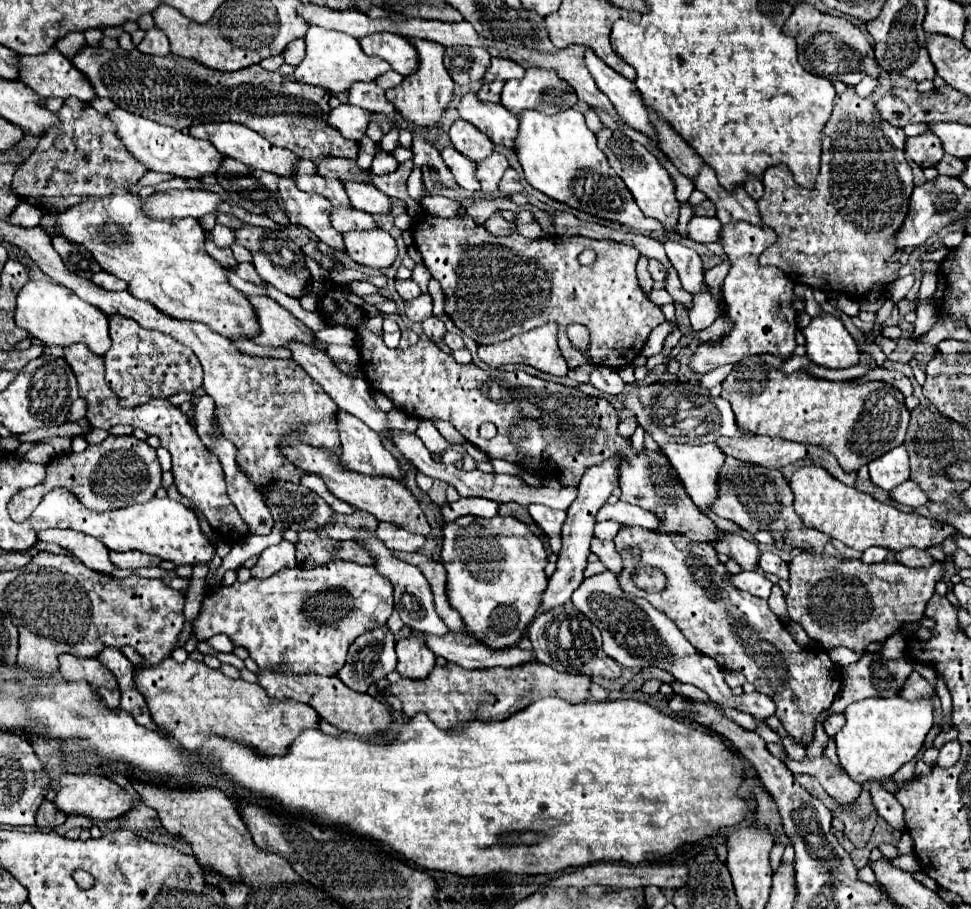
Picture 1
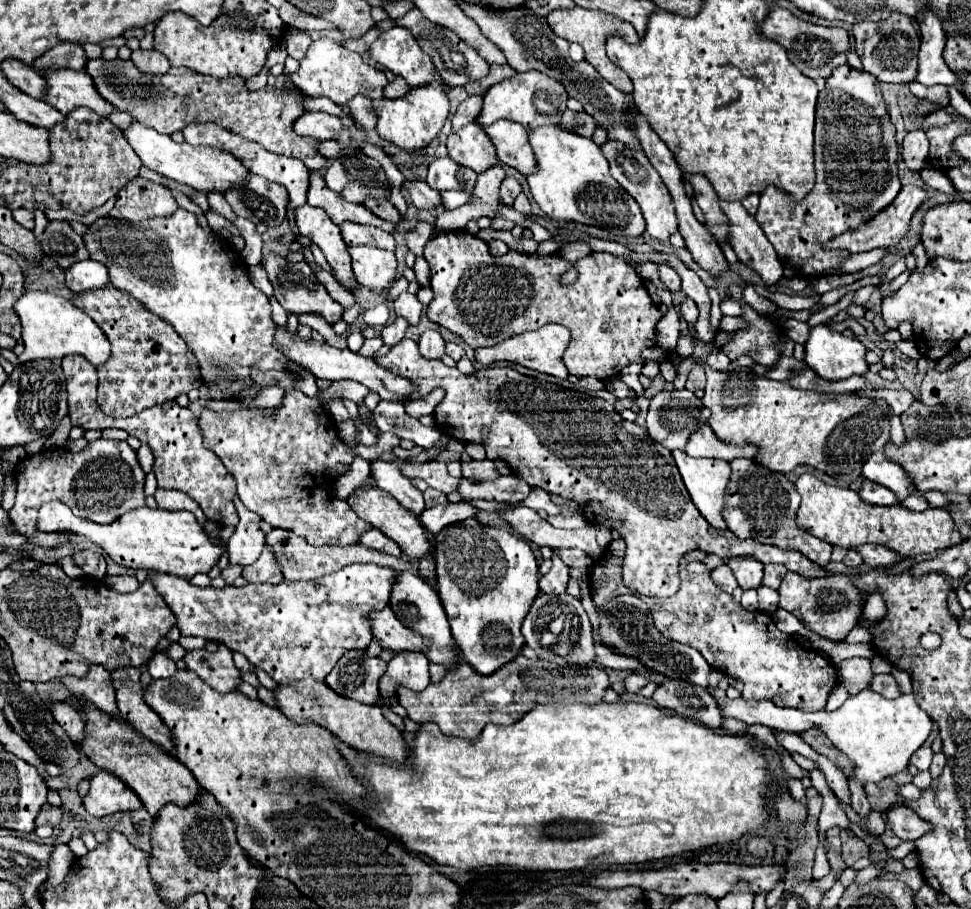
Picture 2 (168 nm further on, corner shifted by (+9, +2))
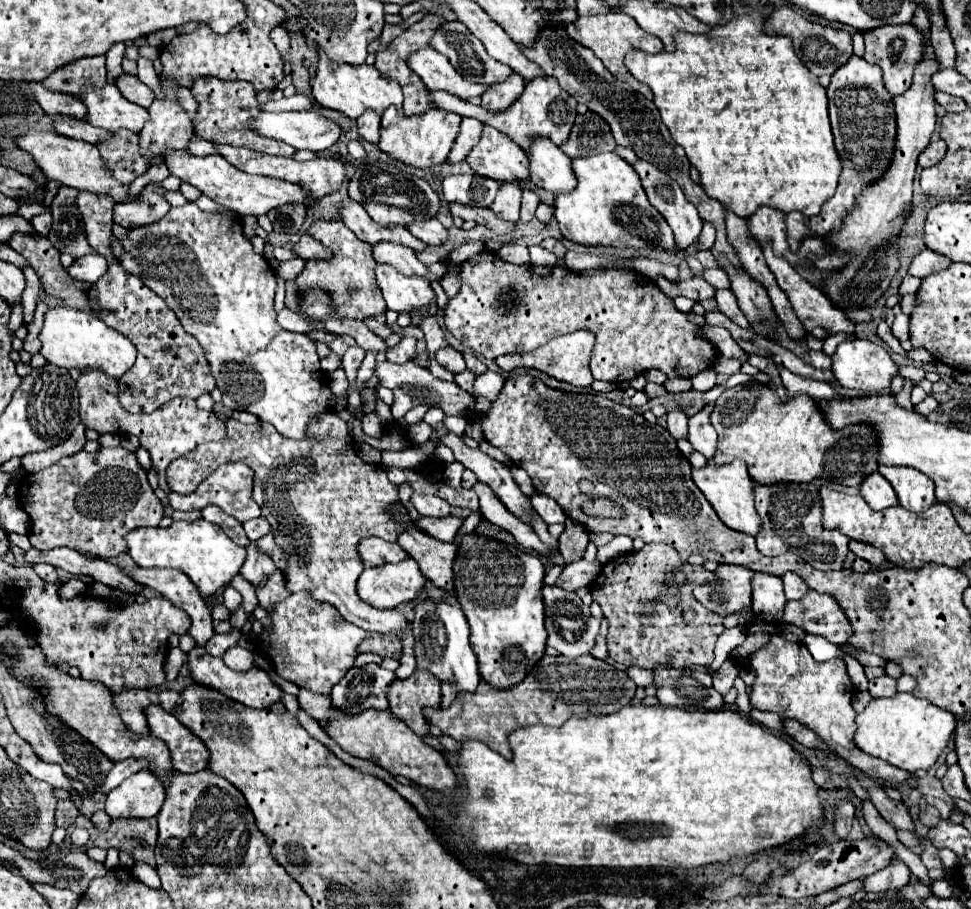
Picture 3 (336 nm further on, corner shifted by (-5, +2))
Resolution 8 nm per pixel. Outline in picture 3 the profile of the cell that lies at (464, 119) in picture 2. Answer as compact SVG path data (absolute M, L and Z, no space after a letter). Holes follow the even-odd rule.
M462 118L462 126L460 126L460 134L450 150L448 162L460 162L466 158L466 154L470 152L470 148L480 140L484 124L478 122L476 118Z

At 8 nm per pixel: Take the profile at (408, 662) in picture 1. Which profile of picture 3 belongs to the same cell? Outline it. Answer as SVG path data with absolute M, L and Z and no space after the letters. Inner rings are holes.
M416 670L406 680L394 680L390 684L388 702L390 702L390 710L394 712L394 716L404 720L418 736L428 734L428 722L422 714L422 708L424 706L432 706L432 708L440 706L440 680L434 674L430 674L428 670Z

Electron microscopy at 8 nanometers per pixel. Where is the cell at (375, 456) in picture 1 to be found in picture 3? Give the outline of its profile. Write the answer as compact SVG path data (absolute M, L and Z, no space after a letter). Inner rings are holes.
M412 492L410 504L418 510L420 516L448 516L450 514L450 504L436 494Z

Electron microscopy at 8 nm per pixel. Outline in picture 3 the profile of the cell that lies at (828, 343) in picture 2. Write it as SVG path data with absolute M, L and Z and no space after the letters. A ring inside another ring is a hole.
M854 338L850 342L840 342L836 352L832 354L832 374L844 388L852 388L864 394L876 394L878 390L890 386L894 374L898 374L898 366L892 362L890 354L870 340Z

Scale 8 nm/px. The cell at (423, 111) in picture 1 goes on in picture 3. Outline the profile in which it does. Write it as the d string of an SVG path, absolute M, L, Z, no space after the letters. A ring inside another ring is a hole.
M390 106L382 114L382 132L380 132L378 146L380 150L384 150L386 154L394 156L404 164L410 164L414 168L430 168L448 158L448 152L460 130L460 120L462 116L454 112L438 110L438 108L426 110L424 114L418 114L418 116L404 116L404 114L398 114L396 106Z

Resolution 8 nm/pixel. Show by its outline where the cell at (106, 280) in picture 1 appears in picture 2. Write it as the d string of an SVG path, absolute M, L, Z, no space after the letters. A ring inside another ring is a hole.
M96 260L76 262L76 266L64 270L64 284L72 292L102 288L106 286L106 282L108 282L108 268Z

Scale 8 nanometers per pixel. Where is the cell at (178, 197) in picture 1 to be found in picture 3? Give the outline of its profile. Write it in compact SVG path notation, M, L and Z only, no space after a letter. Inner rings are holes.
M150 182L142 194L132 202L120 202L114 206L114 222L124 228L136 228L150 222L158 222L170 210L166 190Z

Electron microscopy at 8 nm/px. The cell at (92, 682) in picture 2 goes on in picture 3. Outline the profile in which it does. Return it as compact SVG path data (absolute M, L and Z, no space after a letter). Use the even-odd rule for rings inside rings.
M124 688L120 694L112 694L112 698L122 720L130 724L132 730L136 730L136 734L146 734L148 724L144 708L148 704L158 702L158 692L150 688Z

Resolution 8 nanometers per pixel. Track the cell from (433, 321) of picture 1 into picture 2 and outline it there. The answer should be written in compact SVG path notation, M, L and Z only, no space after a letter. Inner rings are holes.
M426 330L420 338L420 354L430 360L440 360L444 356L444 338L436 330Z

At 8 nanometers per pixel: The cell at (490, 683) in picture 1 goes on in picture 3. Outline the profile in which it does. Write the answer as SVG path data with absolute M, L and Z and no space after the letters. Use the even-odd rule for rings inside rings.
M558 654L544 656L518 686L498 690L486 680L480 680L476 692L456 694L450 708L424 708L424 716L454 740L480 740L504 758L512 758L506 740L512 730L532 724L560 726L570 716L612 714L634 698L634 690L636 684L628 674L604 660L596 660L594 656L572 660Z

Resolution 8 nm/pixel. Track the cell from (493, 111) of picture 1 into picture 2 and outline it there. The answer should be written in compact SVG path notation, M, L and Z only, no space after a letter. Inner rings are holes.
M498 120L492 126L484 126L484 130L492 138L500 162L516 168L524 176L536 172L536 158L524 126L510 120Z

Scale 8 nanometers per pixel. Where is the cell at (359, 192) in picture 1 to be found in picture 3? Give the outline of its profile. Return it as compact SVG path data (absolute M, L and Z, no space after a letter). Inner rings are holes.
M430 218L430 220L422 220L422 222L412 222L406 226L418 240L426 242L426 244L442 244L448 238L446 228L440 224L438 218Z

